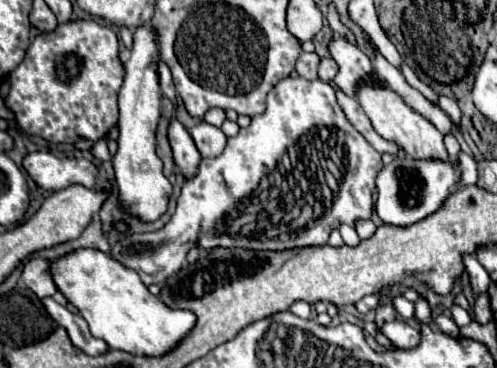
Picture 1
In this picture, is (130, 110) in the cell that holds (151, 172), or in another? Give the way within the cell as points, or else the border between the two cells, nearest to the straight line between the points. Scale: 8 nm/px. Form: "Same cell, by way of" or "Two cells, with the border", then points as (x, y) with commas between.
Same cell, by way of (139, 141)

